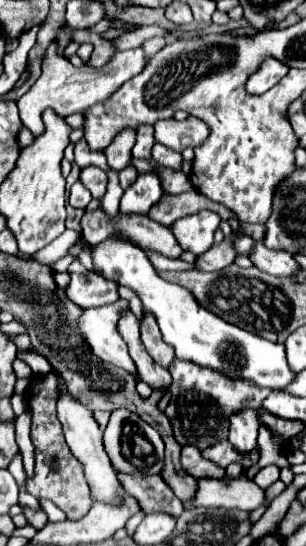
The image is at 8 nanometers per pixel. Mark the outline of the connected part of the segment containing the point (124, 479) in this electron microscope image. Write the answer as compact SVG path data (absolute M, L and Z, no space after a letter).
M115 471L115 473L123 491L137 497L145 513L165 511L169 515L179 517L181 511L185 509L183 503L175 499L175 493L171 491L171 487L163 483L161 475L143 475L143 479L139 479L135 475L123 475L123 471Z

